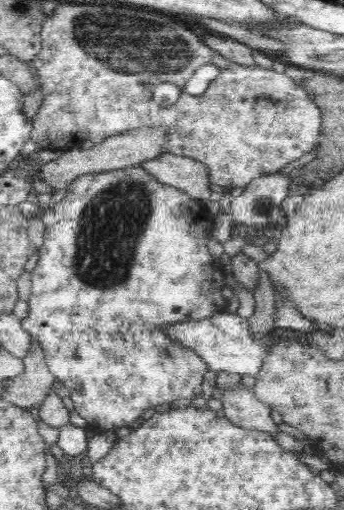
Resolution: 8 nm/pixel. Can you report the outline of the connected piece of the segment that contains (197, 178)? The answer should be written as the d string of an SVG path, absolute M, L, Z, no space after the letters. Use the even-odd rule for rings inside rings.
M161 153L154 159L138 164L161 184L168 184L201 202L209 199L210 180L206 164L191 160L186 156Z

